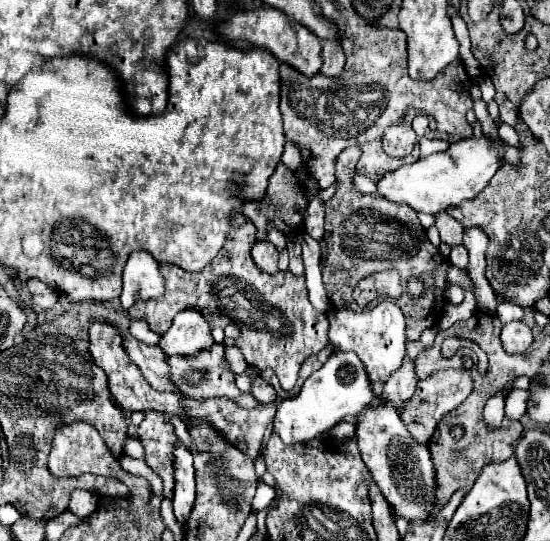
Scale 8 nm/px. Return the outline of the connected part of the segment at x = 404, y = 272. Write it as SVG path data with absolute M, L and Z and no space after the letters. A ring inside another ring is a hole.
M353 145L347 147L337 163L335 163L335 177L337 177L337 191L335 195L325 201L325 235L323 241L327 241L327 259L321 263L323 271L323 283L329 295L329 301L335 309L345 307L353 303L351 293L355 285L371 275L373 271L397 271L401 275L401 281L407 283L409 277L419 275L427 281L427 305L429 311L423 311L423 307L417 307L407 293L403 293L395 303L403 307L407 315L407 339L417 341L423 333L423 329L433 327L443 317L443 305L441 295L447 287L447 269L451 267L449 261L443 259L439 247L435 247L425 231L421 229L421 223L417 219L417 213L413 209L407 209L407 205L391 205L383 201L379 195L363 195L353 189L351 173L353 173L353 159L361 157L361 147ZM373 197L373 199L371 199ZM351 237L351 257L347 257L347 249L343 249L343 241ZM441 305L441 307L439 307ZM439 309L439 315L437 311Z

